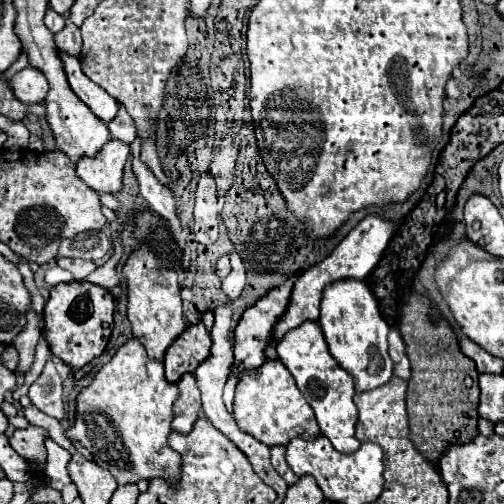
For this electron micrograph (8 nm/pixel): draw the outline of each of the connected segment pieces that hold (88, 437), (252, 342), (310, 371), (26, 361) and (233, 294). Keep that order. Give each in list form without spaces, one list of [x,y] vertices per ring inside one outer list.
[[[131,338],[117,350],[113,360],[97,372],[93,382],[85,390],[81,390],[77,398],[77,420],[75,426],[67,430],[67,436],[71,440],[79,440],[91,452],[93,462],[107,468],[121,486],[137,484],[139,480],[149,482],[153,478],[163,478],[175,488],[181,472],[181,456],[169,448],[167,438],[171,434],[171,416],[177,394],[177,384],[169,384],[165,380],[163,362],[151,360],[145,348],[135,338]]]
[[[291,280],[291,284],[283,284],[283,288],[275,288],[271,290],[267,296],[263,296],[263,300],[259,300],[259,304],[251,306],[245,310],[245,314],[241,316],[241,322],[235,328],[235,338],[233,338],[233,370],[237,370],[239,374],[247,372],[247,370],[255,370],[265,362],[265,346],[271,342],[271,330],[275,326],[275,322],[279,322],[279,318],[283,316],[287,304],[289,304],[289,294],[293,288],[295,280]]]
[[[307,322],[287,332],[287,336],[277,344],[277,354],[279,360],[285,364],[285,368],[291,372],[291,376],[295,378],[301,394],[313,408],[321,434],[331,440],[335,450],[343,454],[353,454],[355,448],[361,446],[361,442],[355,438],[357,424],[357,406],[353,402],[355,388],[347,372],[343,372],[343,368],[339,368],[335,360],[331,360],[331,354],[327,352],[327,342],[323,340],[323,332],[319,332],[319,324]]]
[[[31,310],[31,316],[27,316],[27,328],[23,332],[19,332],[19,336],[13,342],[13,346],[17,348],[19,358],[21,358],[19,360],[19,374],[25,374],[25,370],[29,370],[33,356],[35,356],[35,346],[37,346],[39,336],[41,336],[41,332],[37,328],[37,316]]]
[[[233,250],[231,254],[231,266],[233,266],[233,270],[231,270],[231,274],[223,280],[223,290],[225,290],[225,294],[231,298],[231,300],[235,300],[235,298],[239,298],[241,296],[241,290],[245,288],[245,266],[243,266],[243,262],[241,262],[241,258],[239,258],[239,254]]]

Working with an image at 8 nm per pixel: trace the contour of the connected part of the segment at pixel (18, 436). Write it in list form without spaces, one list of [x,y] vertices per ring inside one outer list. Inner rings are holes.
[[[29,424],[27,428],[17,428],[9,436],[9,444],[23,460],[27,460],[33,466],[33,470],[37,470],[37,462],[39,464],[45,462],[45,440],[47,438],[49,438],[49,432],[45,428]]]

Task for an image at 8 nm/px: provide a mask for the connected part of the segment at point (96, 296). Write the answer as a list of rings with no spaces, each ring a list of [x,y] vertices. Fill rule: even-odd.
[[[69,282],[57,284],[51,290],[51,298],[45,304],[45,336],[51,346],[51,354],[59,356],[73,368],[81,368],[93,358],[97,358],[109,340],[109,332],[103,322],[113,322],[115,302],[113,294],[91,282]]]

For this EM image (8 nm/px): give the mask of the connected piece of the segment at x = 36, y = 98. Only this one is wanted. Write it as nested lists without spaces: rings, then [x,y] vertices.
[[[27,66],[25,70],[21,70],[19,74],[11,78],[9,88],[19,102],[29,106],[29,104],[39,104],[45,100],[49,84],[47,84],[47,78],[39,70]]]

